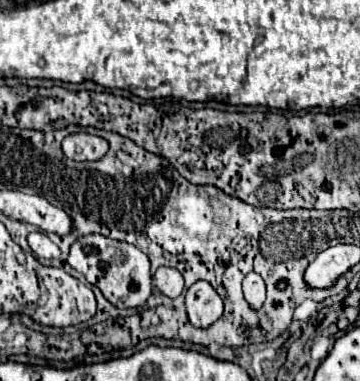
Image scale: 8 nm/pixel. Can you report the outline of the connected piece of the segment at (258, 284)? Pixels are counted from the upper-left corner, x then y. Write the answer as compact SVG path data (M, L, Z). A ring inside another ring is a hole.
M249 272L243 280L243 296L253 310L259 310L265 302L265 282L259 274Z

